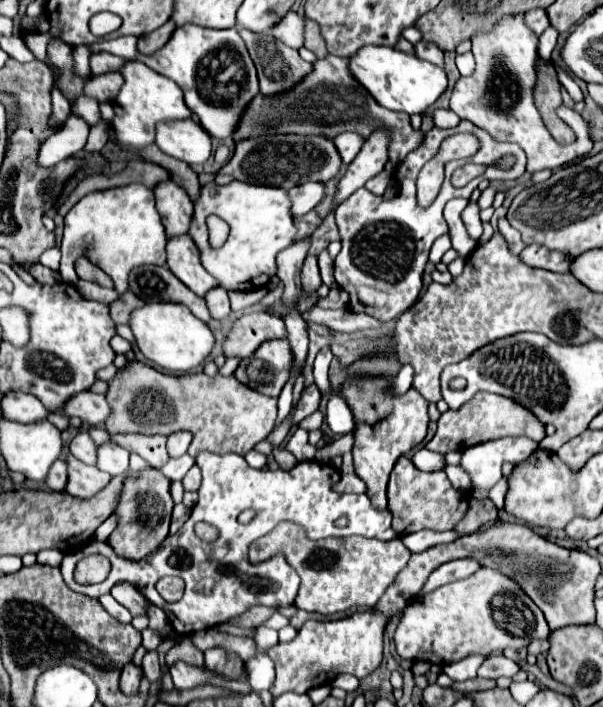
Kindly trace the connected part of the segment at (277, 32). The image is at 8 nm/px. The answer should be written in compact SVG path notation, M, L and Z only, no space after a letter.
M290 12L284 16L284 20L280 20L280 26L270 30L270 34L292 48L302 48L304 46L304 18L298 16L296 12Z

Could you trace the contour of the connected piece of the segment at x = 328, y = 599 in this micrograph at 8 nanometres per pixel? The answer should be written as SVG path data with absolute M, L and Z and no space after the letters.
M282 522L272 534L254 540L248 548L250 562L262 562L276 552L286 554L286 560L302 580L294 604L300 610L318 614L334 614L352 606L374 608L386 588L396 580L398 572L408 564L412 554L400 538L388 542L366 540L360 536L308 540L304 538L304 530L300 530L300 526L292 526L288 522Z

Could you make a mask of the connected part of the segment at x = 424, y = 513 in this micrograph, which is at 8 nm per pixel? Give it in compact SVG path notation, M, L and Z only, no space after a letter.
M400 456L388 482L388 510L392 512L392 528L402 536L418 530L454 530L454 526L468 512L468 498L452 488L448 476L444 472L422 472L418 470L410 458Z

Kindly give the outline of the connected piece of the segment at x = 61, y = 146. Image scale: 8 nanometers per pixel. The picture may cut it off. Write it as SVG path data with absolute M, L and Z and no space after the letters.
M74 112L68 116L64 128L58 134L52 134L42 150L40 150L40 158L38 164L40 166L54 166L56 162L80 152L86 144L88 138L88 124L84 122L84 118L76 116Z

